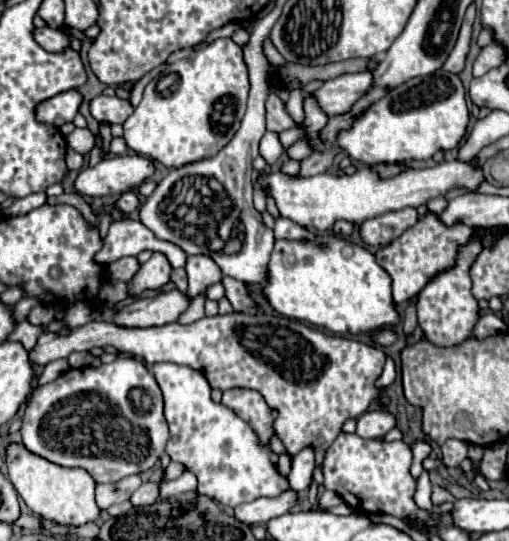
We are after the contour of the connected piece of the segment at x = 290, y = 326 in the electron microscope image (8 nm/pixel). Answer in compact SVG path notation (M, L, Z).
M231 312L213 318L205 316L185 326L171 322L155 328L121 328L95 320L71 328L69 334L41 332L35 348L29 350L29 360L45 366L53 360L67 358L75 350L91 350L93 346L113 346L115 350L135 354L147 364L173 362L191 366L203 372L209 384L219 390L257 390L267 406L277 412L273 428L285 450L297 454L301 448L313 446L317 466L323 462L329 444L339 436L343 422L361 416L367 406L383 394L375 388L375 380L385 364L381 348L347 338L325 336L299 320L269 314L247 316Z

